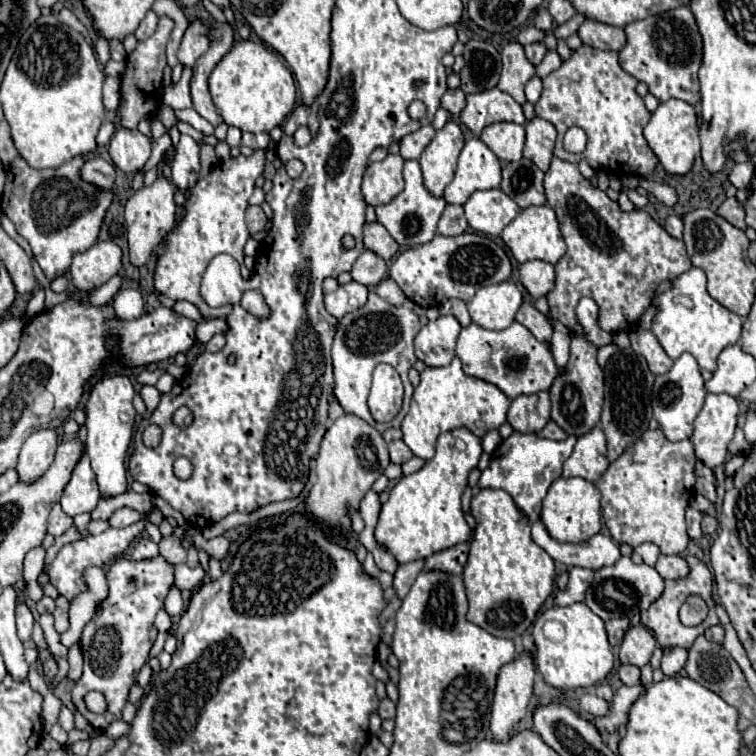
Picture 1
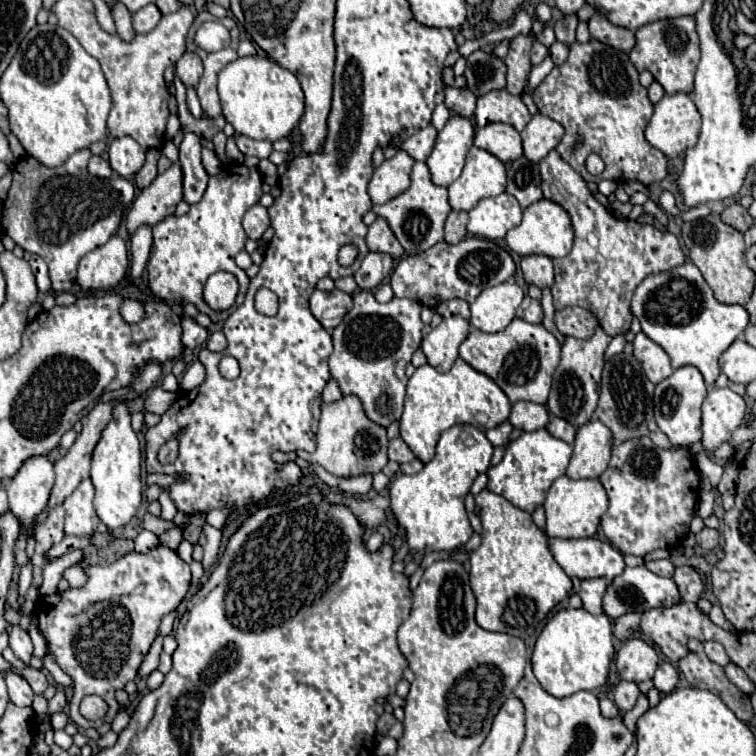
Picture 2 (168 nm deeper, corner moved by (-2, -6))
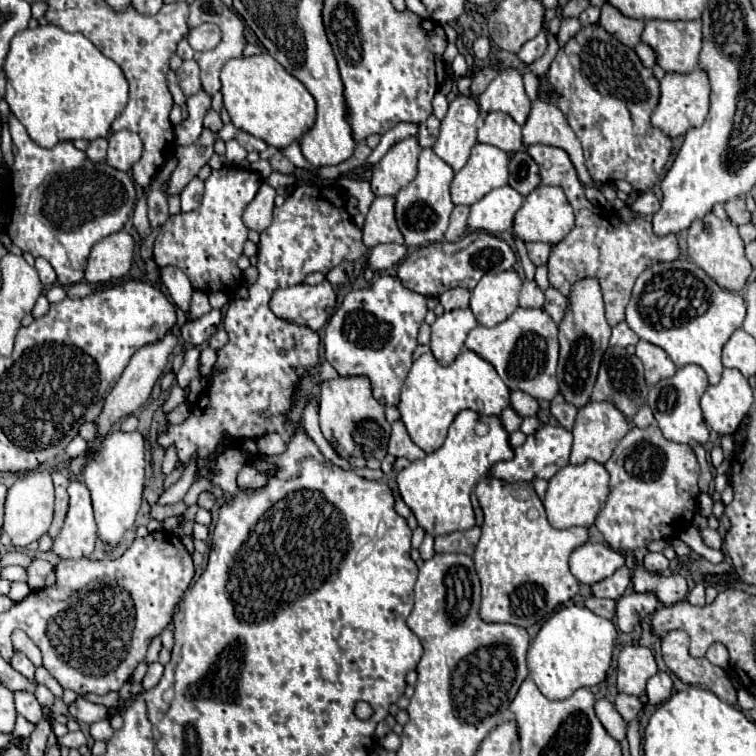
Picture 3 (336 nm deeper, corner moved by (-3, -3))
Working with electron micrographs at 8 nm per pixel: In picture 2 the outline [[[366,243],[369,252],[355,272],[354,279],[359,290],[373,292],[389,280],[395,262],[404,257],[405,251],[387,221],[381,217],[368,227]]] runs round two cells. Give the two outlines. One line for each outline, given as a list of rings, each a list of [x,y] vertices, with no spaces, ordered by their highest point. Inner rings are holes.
[[[378,217],[371,226],[368,227],[366,235],[366,243],[369,251],[382,252],[393,257],[394,260],[400,260],[405,255],[403,246],[387,221],[384,218]]]
[[[369,251],[354,274],[358,289],[373,292],[379,285],[386,283],[394,271],[395,262],[390,255]]]

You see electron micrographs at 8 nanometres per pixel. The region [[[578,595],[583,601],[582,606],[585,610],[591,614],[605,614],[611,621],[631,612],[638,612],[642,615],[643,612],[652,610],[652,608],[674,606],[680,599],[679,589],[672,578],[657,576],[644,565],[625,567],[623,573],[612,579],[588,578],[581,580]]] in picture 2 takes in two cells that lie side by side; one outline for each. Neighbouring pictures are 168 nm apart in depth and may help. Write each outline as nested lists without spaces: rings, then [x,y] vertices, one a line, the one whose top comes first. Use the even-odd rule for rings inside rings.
[[[646,566],[625,567],[623,573],[616,578],[610,579],[606,592],[602,598],[602,608],[605,615],[614,621],[624,614],[638,612],[643,614],[647,610],[659,607],[670,607],[677,604],[680,599],[679,589],[672,578],[657,576],[651,572]]]
[[[588,578],[581,580],[578,595],[583,601],[582,606],[585,610],[588,610],[591,614],[604,614],[602,598],[609,582],[610,579],[608,578]]]

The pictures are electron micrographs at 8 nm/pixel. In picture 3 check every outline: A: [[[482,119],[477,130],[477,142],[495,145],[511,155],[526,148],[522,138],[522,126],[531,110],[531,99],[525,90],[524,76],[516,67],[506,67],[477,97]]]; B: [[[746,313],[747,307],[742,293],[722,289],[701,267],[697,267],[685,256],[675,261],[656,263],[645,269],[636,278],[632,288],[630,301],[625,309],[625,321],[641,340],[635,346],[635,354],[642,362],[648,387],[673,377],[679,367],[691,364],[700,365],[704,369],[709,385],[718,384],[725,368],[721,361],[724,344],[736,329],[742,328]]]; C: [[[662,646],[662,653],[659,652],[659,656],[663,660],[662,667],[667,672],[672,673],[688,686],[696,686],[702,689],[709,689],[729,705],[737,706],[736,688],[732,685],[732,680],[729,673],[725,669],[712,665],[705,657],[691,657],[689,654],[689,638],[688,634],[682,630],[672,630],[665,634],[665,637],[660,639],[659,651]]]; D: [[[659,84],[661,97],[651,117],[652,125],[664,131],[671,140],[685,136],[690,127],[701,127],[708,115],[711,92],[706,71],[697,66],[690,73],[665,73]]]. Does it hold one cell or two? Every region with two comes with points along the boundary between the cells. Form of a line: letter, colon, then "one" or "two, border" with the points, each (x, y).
A: two, border (483, 115), (490, 111), (502, 110), (507, 112), (521, 126)
B: two, border (641, 340), (646, 340), (658, 346), (678, 367)
C: one
D: one

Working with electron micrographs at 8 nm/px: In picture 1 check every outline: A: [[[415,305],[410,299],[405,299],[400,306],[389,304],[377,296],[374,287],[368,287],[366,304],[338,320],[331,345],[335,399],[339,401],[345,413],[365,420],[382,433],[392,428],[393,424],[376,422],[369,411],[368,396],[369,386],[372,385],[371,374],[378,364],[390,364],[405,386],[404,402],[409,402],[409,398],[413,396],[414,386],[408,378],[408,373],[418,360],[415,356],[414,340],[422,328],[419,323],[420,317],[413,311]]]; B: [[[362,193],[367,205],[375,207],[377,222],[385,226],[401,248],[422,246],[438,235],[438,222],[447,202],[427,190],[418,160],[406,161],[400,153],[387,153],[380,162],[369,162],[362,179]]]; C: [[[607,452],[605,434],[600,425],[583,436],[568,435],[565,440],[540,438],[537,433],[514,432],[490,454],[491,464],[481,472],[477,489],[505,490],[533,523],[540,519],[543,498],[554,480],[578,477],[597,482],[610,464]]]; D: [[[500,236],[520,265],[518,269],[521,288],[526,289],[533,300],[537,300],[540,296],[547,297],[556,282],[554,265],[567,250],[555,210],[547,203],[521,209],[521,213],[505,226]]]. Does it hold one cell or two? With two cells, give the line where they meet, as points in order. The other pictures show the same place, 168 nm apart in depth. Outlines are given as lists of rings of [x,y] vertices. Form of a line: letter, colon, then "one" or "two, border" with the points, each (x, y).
A: one
B: two, border (406, 161), (401, 170), (404, 182), (402, 190), (389, 201), (374, 206)
C: two, border (577, 437), (572, 452), (562, 463), (562, 476)
D: two, border (519, 264), (529, 259), (542, 259), (553, 265)

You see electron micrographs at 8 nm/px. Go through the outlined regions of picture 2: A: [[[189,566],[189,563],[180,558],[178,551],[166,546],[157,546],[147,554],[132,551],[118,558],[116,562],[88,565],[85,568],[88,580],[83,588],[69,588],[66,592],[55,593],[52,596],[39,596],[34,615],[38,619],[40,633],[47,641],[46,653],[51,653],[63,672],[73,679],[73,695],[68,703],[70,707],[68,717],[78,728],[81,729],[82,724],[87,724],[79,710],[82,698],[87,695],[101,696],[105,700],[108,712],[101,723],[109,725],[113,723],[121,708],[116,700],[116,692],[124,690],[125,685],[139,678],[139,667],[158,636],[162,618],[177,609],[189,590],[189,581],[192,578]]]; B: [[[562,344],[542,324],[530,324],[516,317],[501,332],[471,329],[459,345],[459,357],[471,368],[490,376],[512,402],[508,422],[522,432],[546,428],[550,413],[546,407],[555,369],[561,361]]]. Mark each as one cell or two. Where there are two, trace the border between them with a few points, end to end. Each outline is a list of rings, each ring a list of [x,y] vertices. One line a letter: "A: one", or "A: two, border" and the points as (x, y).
A: one
B: two, border (512, 404), (515, 401), (528, 400), (545, 405)

